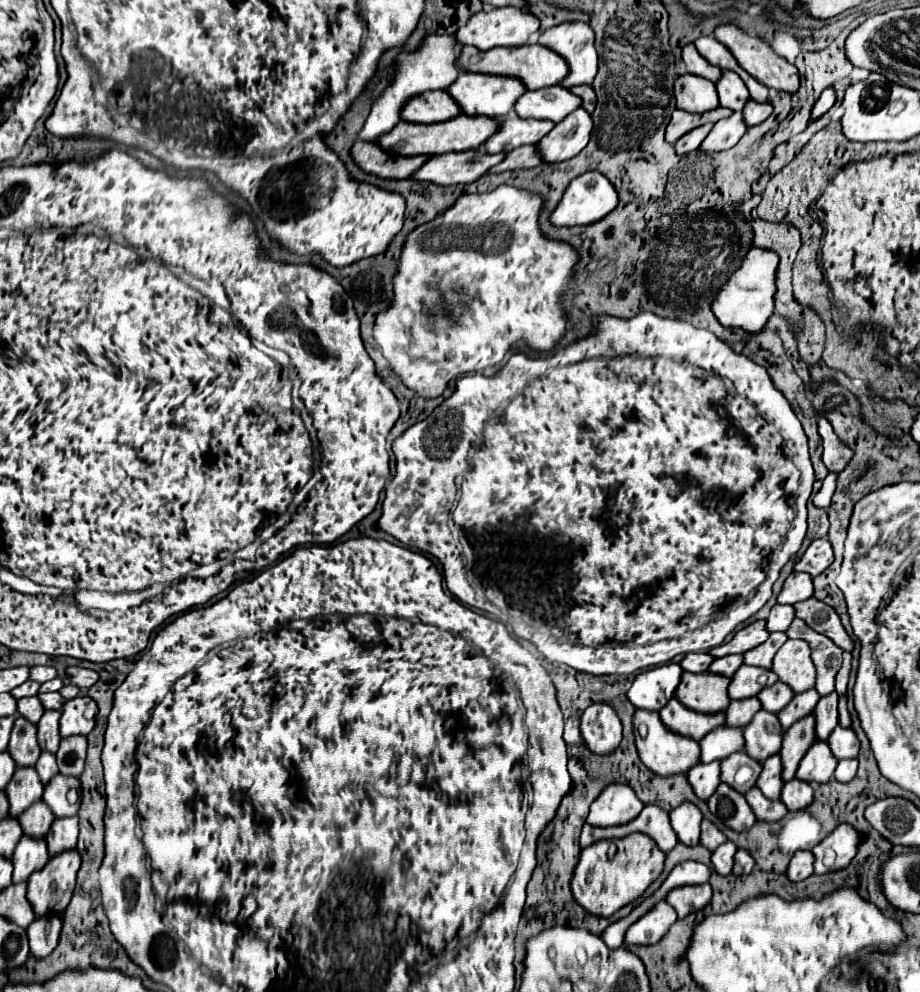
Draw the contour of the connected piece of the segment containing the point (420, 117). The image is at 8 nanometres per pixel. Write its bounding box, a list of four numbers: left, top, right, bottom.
[400,91,460,125]

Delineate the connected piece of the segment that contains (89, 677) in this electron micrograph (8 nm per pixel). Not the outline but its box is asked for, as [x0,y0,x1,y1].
[66,667,98,689]

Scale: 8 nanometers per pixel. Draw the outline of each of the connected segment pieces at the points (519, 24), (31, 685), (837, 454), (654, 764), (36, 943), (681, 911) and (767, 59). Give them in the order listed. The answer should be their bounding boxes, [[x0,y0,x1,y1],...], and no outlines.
[[456,7,540,51],[10,681,40,699],[818,417,854,473],[632,709,698,777],[26,915,62,959],[666,883,712,919],[714,25,800,93]]

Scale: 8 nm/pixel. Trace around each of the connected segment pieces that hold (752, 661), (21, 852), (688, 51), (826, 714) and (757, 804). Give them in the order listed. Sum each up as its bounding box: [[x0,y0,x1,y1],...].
[[742,633,788,669],[12,835,48,883],[682,45,722,83],[812,693,838,741],[744,787,788,823]]

